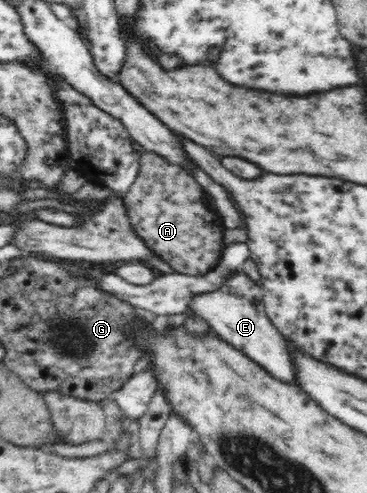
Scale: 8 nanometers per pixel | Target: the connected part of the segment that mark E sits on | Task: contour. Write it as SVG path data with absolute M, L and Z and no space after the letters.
M239 269L231 279L226 279L219 289L195 295L189 303L189 309L201 316L201 319L209 324L212 331L223 341L241 350L271 377L291 385L298 385L289 346L266 314L262 300L263 292L262 286L257 286L242 269Z

